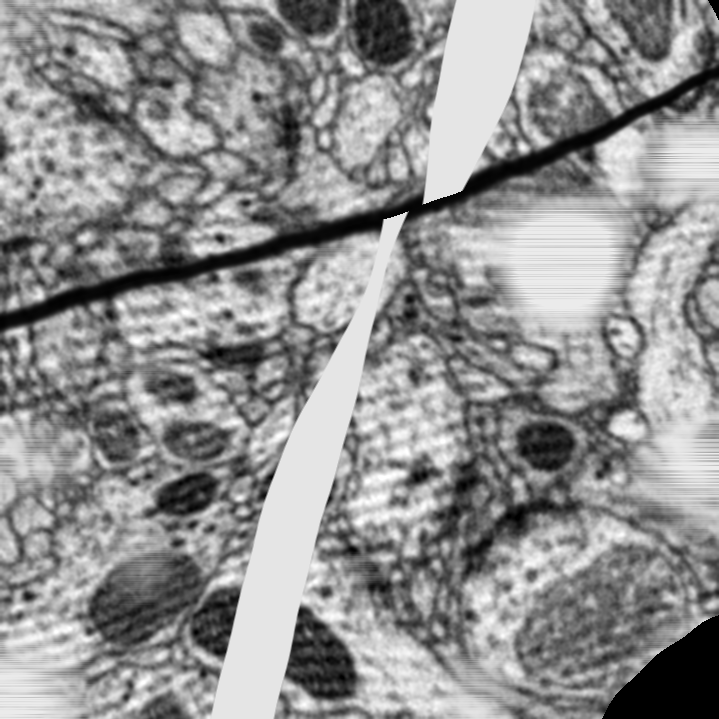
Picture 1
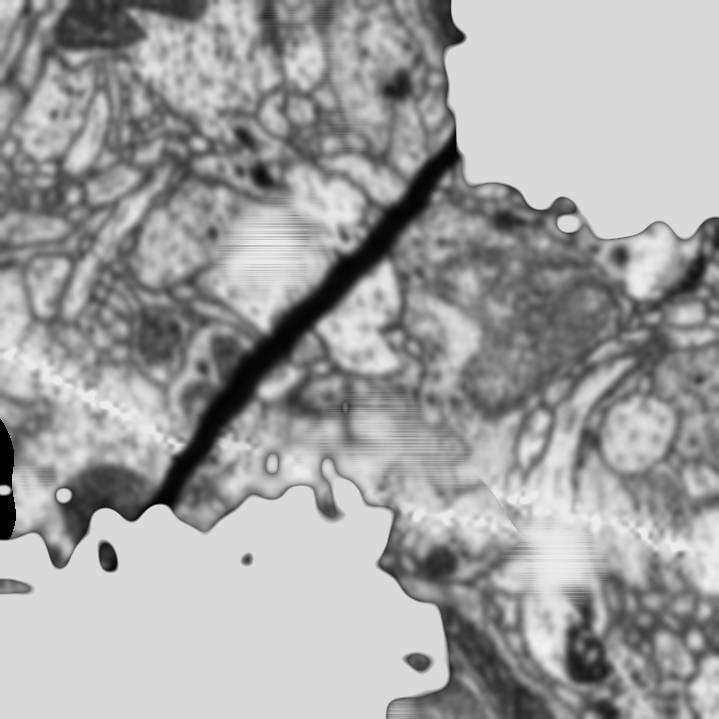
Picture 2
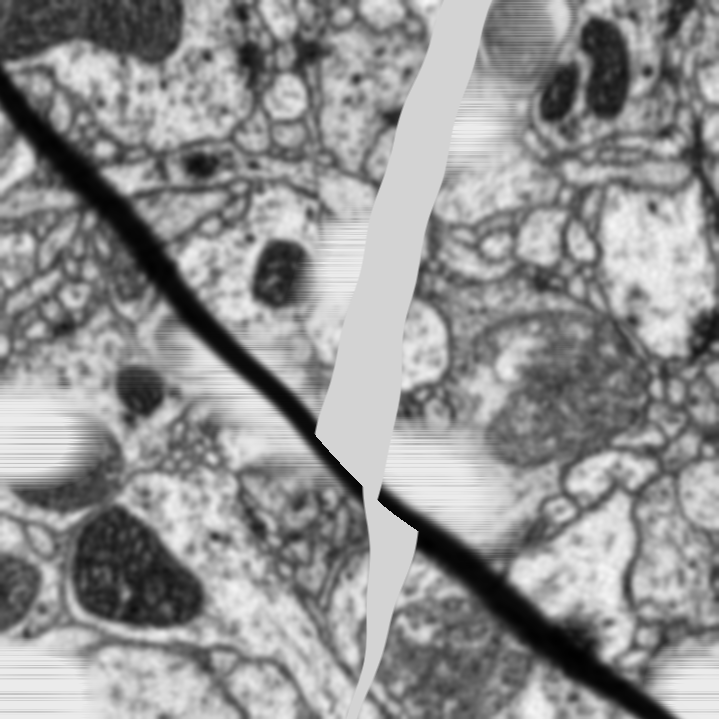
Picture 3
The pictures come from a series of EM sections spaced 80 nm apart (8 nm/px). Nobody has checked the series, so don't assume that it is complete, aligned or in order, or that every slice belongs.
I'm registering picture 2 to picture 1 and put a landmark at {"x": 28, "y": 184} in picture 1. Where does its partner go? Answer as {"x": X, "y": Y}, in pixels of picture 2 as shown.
{"x": 200, "y": 47}

